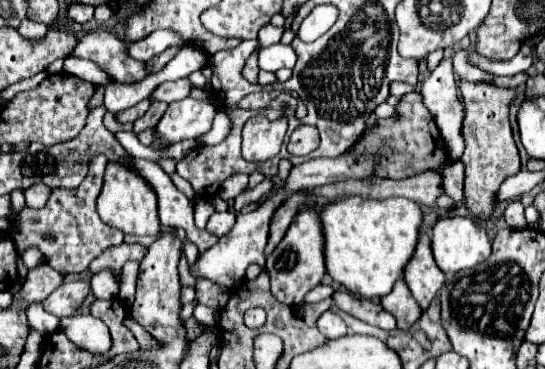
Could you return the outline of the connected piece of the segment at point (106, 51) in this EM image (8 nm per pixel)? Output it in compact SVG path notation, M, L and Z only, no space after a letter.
M90 31L72 49L70 57L94 61L116 83L138 83L148 75L146 63L128 55L128 45L108 31Z

